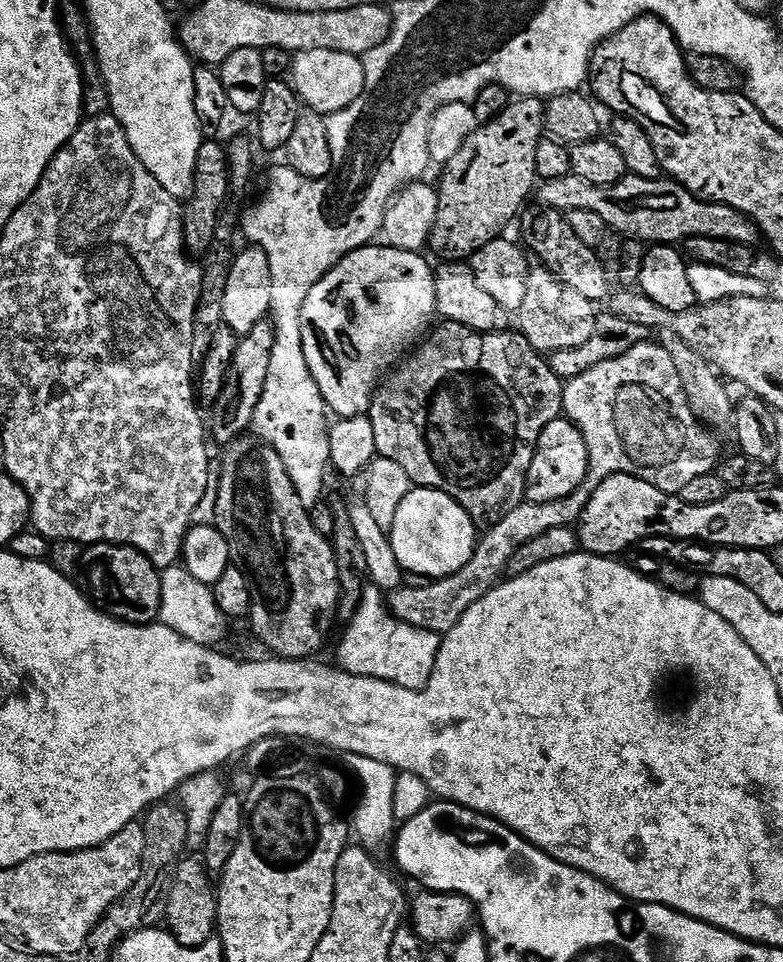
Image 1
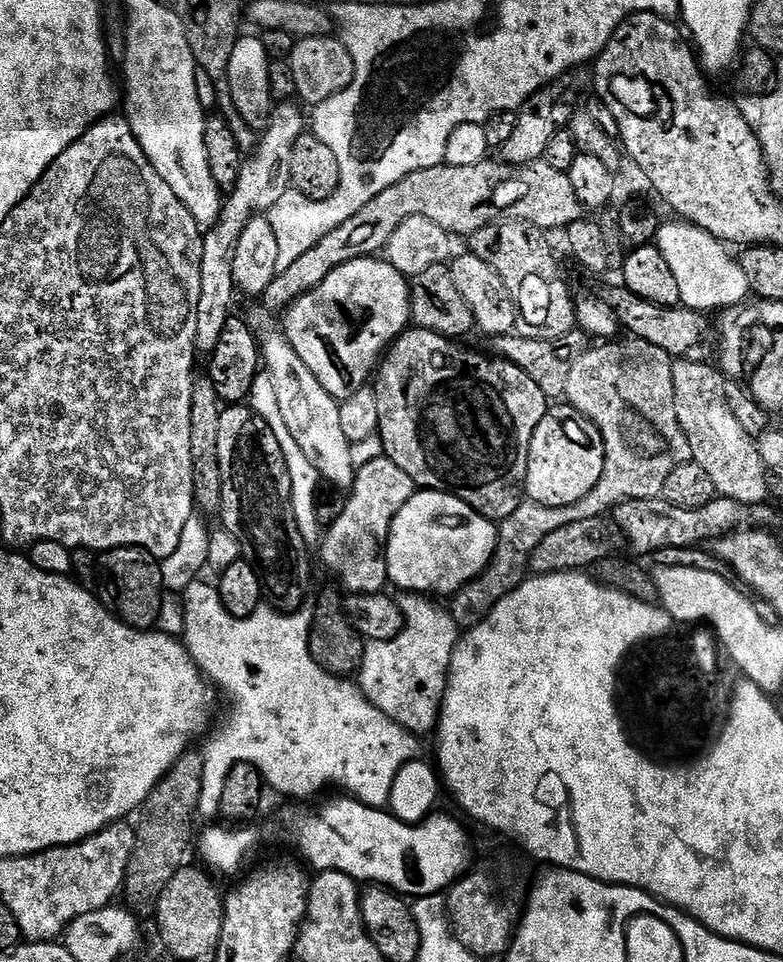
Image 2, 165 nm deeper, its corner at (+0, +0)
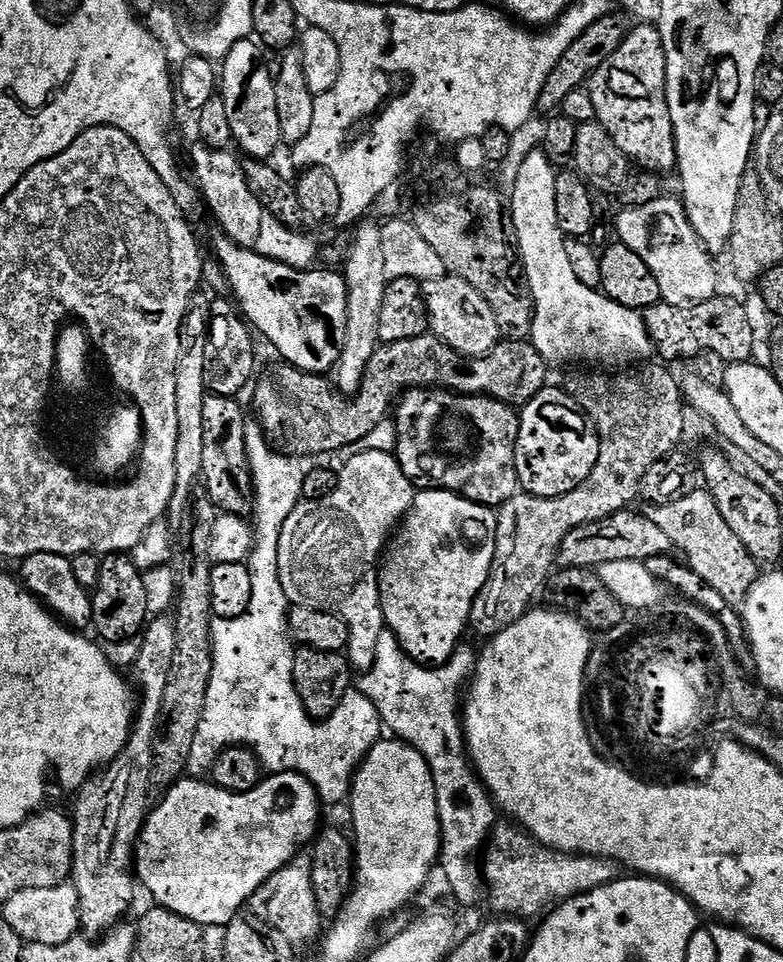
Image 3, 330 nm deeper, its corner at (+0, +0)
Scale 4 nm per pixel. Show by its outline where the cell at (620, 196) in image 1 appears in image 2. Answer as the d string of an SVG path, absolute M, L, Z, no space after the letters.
M485 158L470 166L442 163L418 170L402 178L402 182L394 182L394 186L382 190L374 202L366 202L354 218L342 222L338 230L330 230L322 242L310 246L302 258L279 269L270 286L266 286L262 303L272 312L283 313L295 300L326 282L338 266L383 253L394 230L398 230L406 218L430 218L430 222L438 222L442 230L456 238L468 238L497 221L524 220L538 230L564 230L569 224L585 219L586 209L578 202L567 172L554 170L544 159L535 164L506 164L503 159L492 159Z

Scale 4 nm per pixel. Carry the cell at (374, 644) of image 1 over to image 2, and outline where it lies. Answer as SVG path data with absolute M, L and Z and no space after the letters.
M424 594L407 597L404 629L393 640L365 643L358 683L364 697L395 724L400 724L417 737L435 733L440 723L440 707L448 688L448 671L452 655L462 635L451 611L435 608Z

